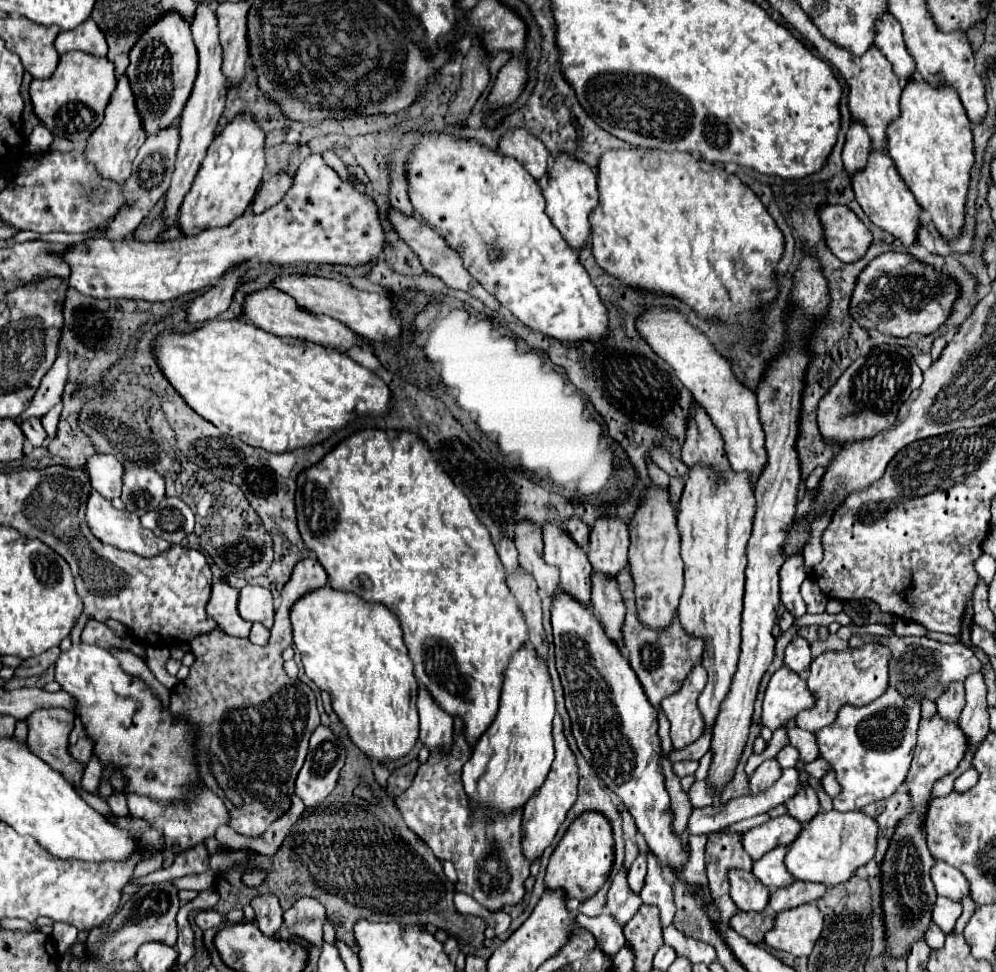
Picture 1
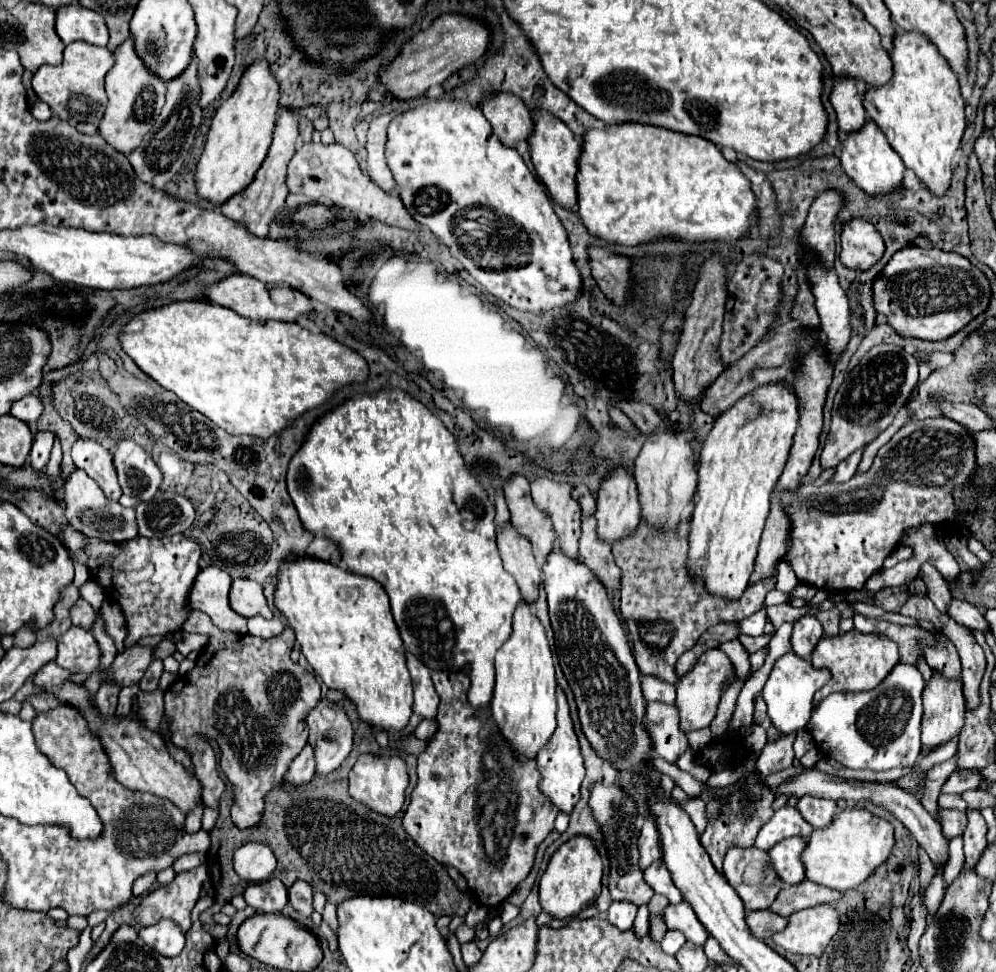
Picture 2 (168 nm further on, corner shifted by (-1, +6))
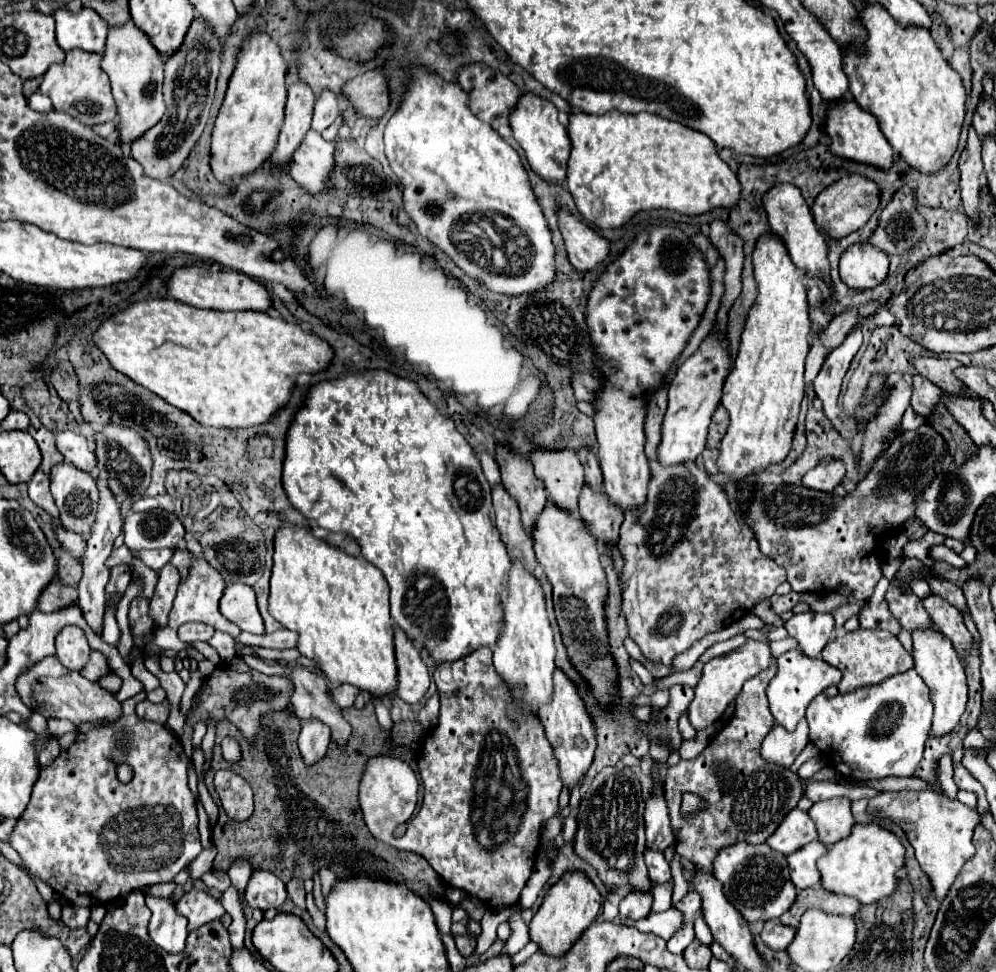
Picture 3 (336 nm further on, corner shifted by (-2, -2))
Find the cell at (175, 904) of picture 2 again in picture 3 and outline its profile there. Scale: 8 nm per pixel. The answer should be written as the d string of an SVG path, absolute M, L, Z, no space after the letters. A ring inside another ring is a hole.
M190 890L176 902L176 912L188 920L188 932L204 926L210 920L222 918L226 910L220 900L212 898L204 890Z

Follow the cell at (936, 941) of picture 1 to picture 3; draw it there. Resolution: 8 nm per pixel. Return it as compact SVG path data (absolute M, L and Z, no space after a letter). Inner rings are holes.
M932 790L926 792L882 792L880 796L868 802L868 814L880 814L880 818L892 820L908 834L910 844L916 850L916 860L920 862L922 870L930 878L934 896L942 902L952 888L952 882L960 874L966 860L974 856L972 832L980 822L980 816L974 808L960 804L958 800L950 800L946 794L936 794Z

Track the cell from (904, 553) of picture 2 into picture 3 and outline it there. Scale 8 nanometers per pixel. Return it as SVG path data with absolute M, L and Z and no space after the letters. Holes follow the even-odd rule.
M884 576L874 588L874 594L870 596L870 604L864 610L860 610L858 618L860 618L860 628L866 628L866 630L882 630L884 628L884 630L890 630L894 636L898 636L900 624L890 614L888 604L884 600L888 586L890 586L890 580Z

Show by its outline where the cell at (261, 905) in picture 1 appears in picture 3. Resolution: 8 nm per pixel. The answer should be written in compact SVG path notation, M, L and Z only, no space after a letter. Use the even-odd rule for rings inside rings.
M254 872L244 894L244 900L248 902L248 906L258 910L280 908L286 898L288 894L286 894L284 882L270 872Z

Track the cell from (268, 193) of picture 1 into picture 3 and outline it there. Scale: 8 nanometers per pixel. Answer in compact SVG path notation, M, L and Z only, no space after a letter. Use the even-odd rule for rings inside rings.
M310 130L302 140L300 148L296 150L290 176L296 180L304 192L316 196L330 190L332 174L336 168L334 158L334 144L326 142L318 132Z

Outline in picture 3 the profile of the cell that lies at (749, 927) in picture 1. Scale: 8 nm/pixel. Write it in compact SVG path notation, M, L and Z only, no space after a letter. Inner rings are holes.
M770 920L770 922L764 922L760 938L772 950L786 950L788 944L794 940L794 934L796 934L794 928L784 926L780 920Z

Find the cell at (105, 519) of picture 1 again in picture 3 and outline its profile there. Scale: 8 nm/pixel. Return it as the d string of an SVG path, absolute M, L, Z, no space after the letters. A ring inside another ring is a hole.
M62 462L50 470L50 488L60 510L60 522L72 530L90 536L96 522L96 500L98 488L88 472Z

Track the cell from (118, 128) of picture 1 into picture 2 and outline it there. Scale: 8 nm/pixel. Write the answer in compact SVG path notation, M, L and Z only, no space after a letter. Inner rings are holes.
M131 36L119 44L119 48L113 52L115 64L105 76L105 90L109 96L109 104L105 110L105 116L99 124L99 134L119 152L129 154L135 150L143 136L151 130L155 118L159 116L163 104L165 104L165 84L159 80L159 76L151 76L147 68L143 68L143 60L139 60Z

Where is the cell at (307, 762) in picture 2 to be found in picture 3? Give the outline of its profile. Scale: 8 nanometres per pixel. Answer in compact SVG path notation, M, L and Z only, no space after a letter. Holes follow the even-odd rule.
M302 722L302 732L298 738L298 748L306 766L320 762L330 744L330 728L320 722Z

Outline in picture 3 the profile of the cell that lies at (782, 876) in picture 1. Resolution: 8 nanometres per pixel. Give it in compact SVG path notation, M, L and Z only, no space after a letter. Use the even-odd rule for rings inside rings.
M814 840L812 844L806 844L804 848L792 852L786 858L790 868L790 880L798 890L820 884L820 872L816 868L816 862L820 856L824 856L824 852L826 852L826 846L820 840Z

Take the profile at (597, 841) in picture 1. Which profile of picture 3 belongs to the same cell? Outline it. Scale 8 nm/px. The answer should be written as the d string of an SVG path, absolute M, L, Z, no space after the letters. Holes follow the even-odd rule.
M568 870L562 878L546 892L538 912L530 922L530 938L540 946L542 952L558 956L564 954L572 942L578 940L584 928L588 928L602 908L602 896L590 878L580 870Z

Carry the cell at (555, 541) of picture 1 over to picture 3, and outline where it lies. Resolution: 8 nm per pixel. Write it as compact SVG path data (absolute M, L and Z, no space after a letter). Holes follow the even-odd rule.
M534 450L532 464L536 478L542 480L548 492L548 500L564 512L576 512L578 496L584 486L584 474L580 470L578 456L568 450Z

